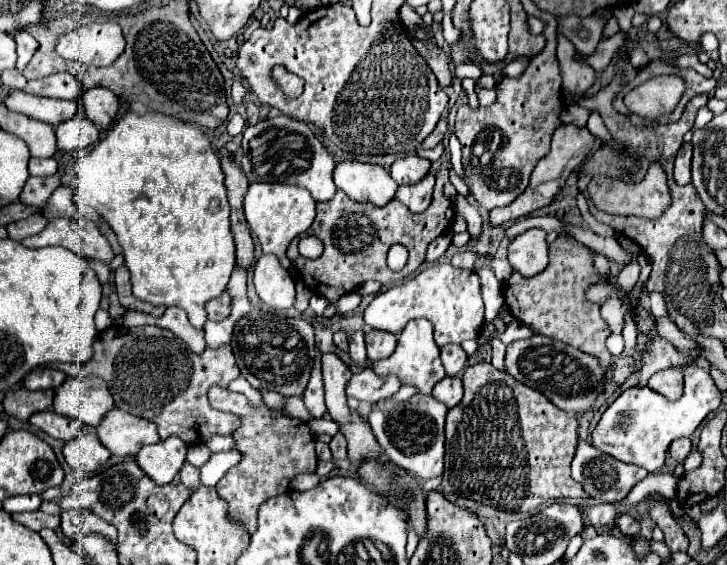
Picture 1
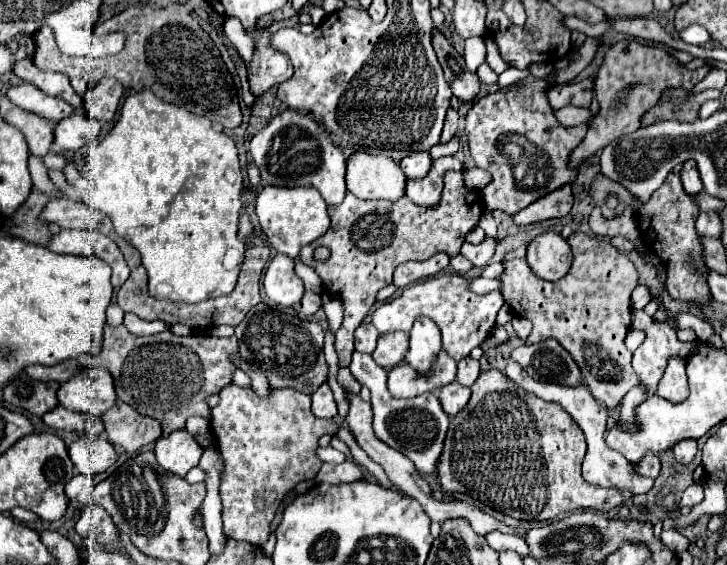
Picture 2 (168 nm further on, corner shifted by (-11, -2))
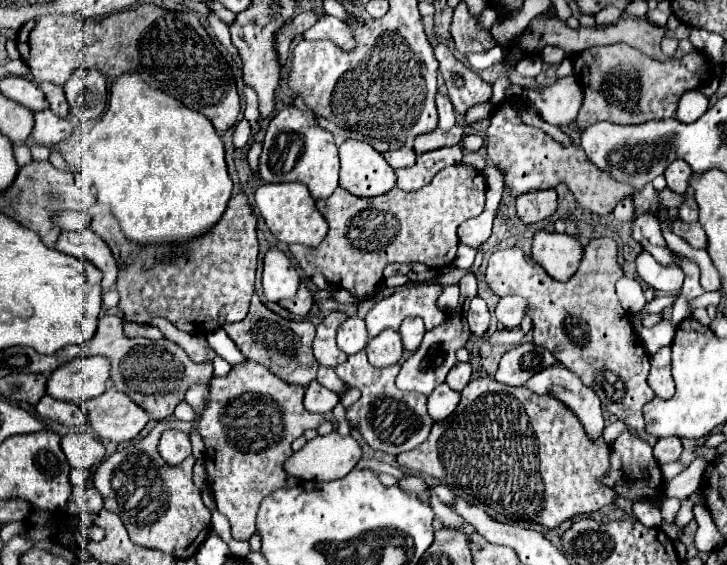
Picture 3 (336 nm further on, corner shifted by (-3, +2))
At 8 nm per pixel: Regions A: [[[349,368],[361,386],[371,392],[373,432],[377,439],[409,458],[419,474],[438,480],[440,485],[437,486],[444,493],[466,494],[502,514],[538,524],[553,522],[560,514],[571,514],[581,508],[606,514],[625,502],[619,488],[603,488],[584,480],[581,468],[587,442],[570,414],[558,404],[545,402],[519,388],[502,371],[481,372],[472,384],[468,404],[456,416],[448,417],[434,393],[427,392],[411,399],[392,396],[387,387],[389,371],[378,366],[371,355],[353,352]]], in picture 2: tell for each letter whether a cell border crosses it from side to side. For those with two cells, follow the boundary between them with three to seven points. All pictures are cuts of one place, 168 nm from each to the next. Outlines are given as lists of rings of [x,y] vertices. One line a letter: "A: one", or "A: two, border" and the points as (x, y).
A: two, border (451, 417), (439, 457), (436, 460), (434, 478)

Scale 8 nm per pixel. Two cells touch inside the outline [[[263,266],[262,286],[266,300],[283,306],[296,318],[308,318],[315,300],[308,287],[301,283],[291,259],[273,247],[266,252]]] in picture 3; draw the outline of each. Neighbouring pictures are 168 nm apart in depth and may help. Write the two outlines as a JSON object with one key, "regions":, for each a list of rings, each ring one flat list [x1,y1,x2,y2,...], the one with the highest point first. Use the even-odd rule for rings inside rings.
{"regions":[[[269,248,264,258,262,286,264,297,271,303,293,298,301,284,291,259,277,248]],[[301,283,293,298,283,299,277,303,289,310,296,318,308,318,310,309,315,306,315,300,310,293,308,287]]]}

